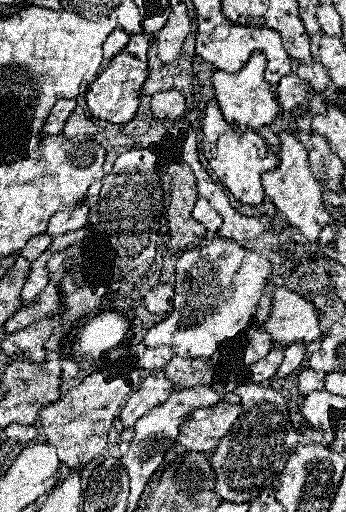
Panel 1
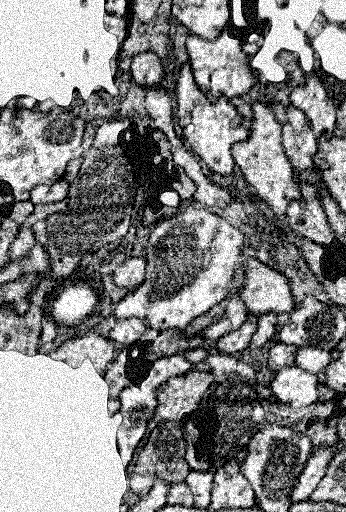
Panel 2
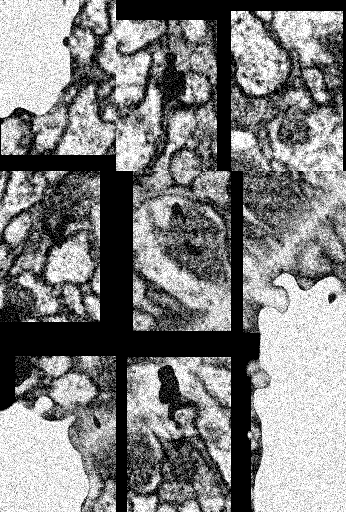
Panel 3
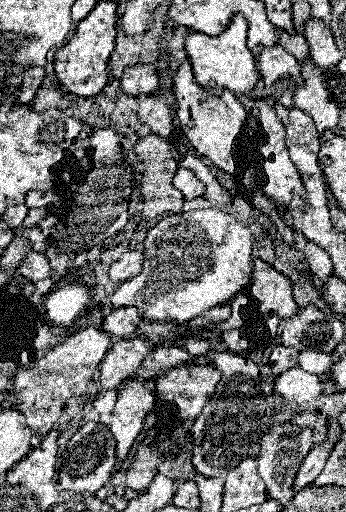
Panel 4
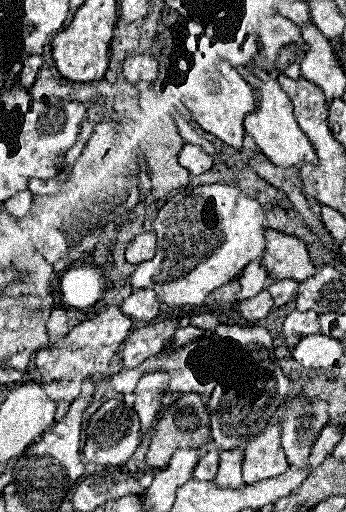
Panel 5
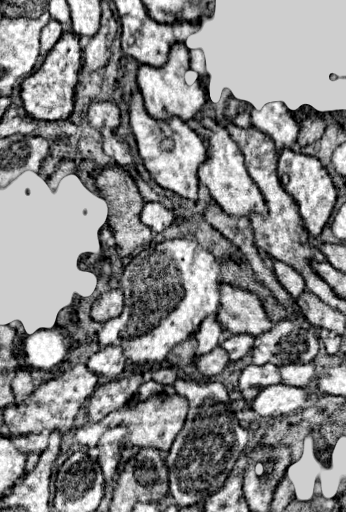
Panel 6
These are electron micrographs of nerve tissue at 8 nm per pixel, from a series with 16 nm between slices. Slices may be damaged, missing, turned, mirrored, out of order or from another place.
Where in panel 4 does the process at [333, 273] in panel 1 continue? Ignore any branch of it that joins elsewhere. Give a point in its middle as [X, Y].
[320, 268]

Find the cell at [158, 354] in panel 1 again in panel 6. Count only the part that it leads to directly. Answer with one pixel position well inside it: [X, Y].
[108, 362]

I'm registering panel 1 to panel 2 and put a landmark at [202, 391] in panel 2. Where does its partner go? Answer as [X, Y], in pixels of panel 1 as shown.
[230, 421]

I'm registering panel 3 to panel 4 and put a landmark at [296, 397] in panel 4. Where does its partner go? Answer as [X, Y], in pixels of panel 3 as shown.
[74, 403]

